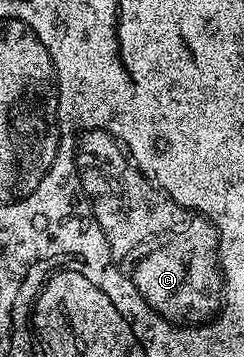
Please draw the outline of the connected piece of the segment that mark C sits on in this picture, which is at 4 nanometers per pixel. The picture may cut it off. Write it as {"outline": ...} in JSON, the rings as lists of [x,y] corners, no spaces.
{"outline":[[[73,126],[69,158],[73,161],[71,173],[77,178],[77,190],[81,190],[81,202],[89,206],[89,218],[93,218],[97,230],[101,230],[109,266],[133,286],[133,294],[141,298],[145,310],[149,310],[153,318],[161,318],[169,330],[181,330],[181,334],[197,334],[197,330],[218,326],[227,308],[227,275],[217,218],[213,218],[209,210],[197,210],[197,206],[173,198],[173,190],[165,190],[165,186],[141,166],[139,152],[130,148],[121,134],[113,134],[109,126]]]}

